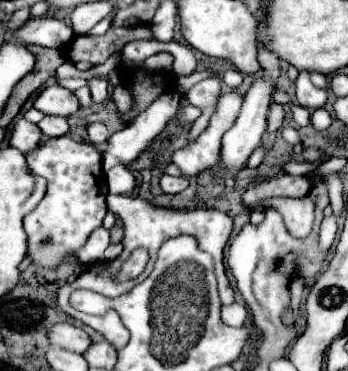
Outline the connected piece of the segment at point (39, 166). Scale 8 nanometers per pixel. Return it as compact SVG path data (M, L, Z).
M69 135L43 141L35 151L27 153L27 163L33 173L47 179L47 193L35 211L27 213L23 219L27 233L27 255L33 265L43 269L57 269L69 255L73 255L87 237L103 225L107 213L105 205L105 178L101 153L83 141L73 141Z

